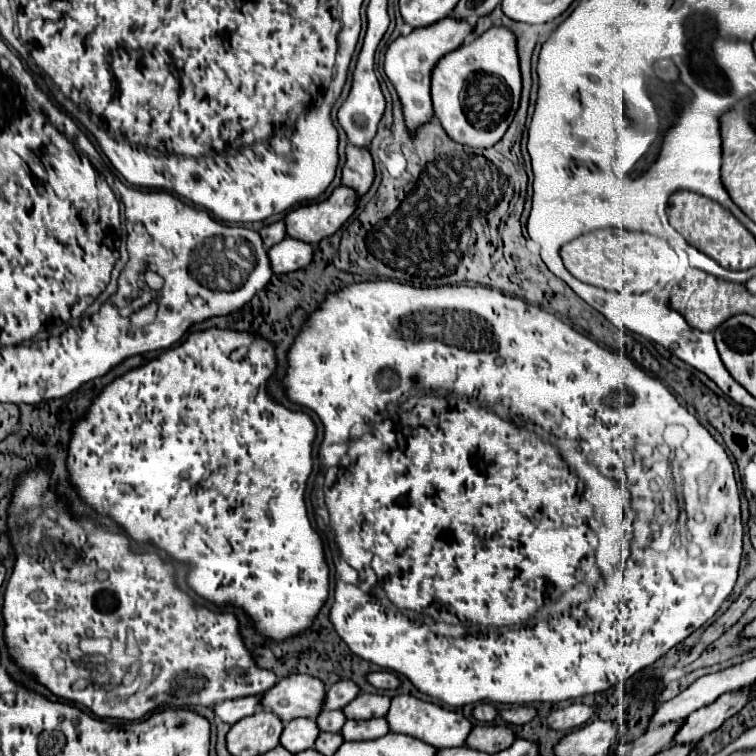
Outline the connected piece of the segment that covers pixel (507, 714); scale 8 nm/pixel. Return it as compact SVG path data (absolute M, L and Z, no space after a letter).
M514 706L500 712L500 718L508 724L526 724L536 716L536 708L532 706Z

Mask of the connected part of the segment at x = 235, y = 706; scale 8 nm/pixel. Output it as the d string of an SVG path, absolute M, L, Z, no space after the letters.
M256 694L254 698L236 698L236 700L230 700L230 702L218 702L214 706L214 712L224 722L236 724L242 718L252 716L260 708L260 700L262 700L262 694Z

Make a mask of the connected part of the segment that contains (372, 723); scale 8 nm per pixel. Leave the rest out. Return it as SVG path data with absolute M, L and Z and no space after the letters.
M386 718L372 720L348 720L342 728L344 740L376 740L390 732Z

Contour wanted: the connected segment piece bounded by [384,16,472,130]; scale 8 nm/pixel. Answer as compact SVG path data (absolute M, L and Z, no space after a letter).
M450 16L450 18L444 18L442 22L434 22L434 26L424 26L422 30L412 30L408 36L398 36L390 44L390 48L386 52L386 60L384 60L384 70L386 70L386 76L390 78L390 82L394 84L394 88L398 90L398 96L404 106L406 126L410 130L414 130L420 124L434 118L432 100L430 100L432 68L436 66L436 62L442 56L446 56L448 52L462 46L462 42L466 40L466 36L470 32L472 32L470 22L458 22L458 18Z

